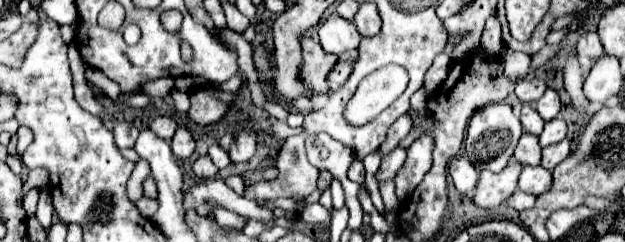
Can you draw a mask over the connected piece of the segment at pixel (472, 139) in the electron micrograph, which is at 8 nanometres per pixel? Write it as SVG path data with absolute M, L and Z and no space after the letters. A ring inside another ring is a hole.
M504 102L498 104L488 104L482 110L478 110L470 122L468 122L468 130L466 130L466 156L470 158L470 162L474 164L474 168L480 170L490 170L490 172L500 172L506 168L506 164L512 160L514 148L518 144L518 138L522 134L522 124L520 120L514 116L512 108Z

